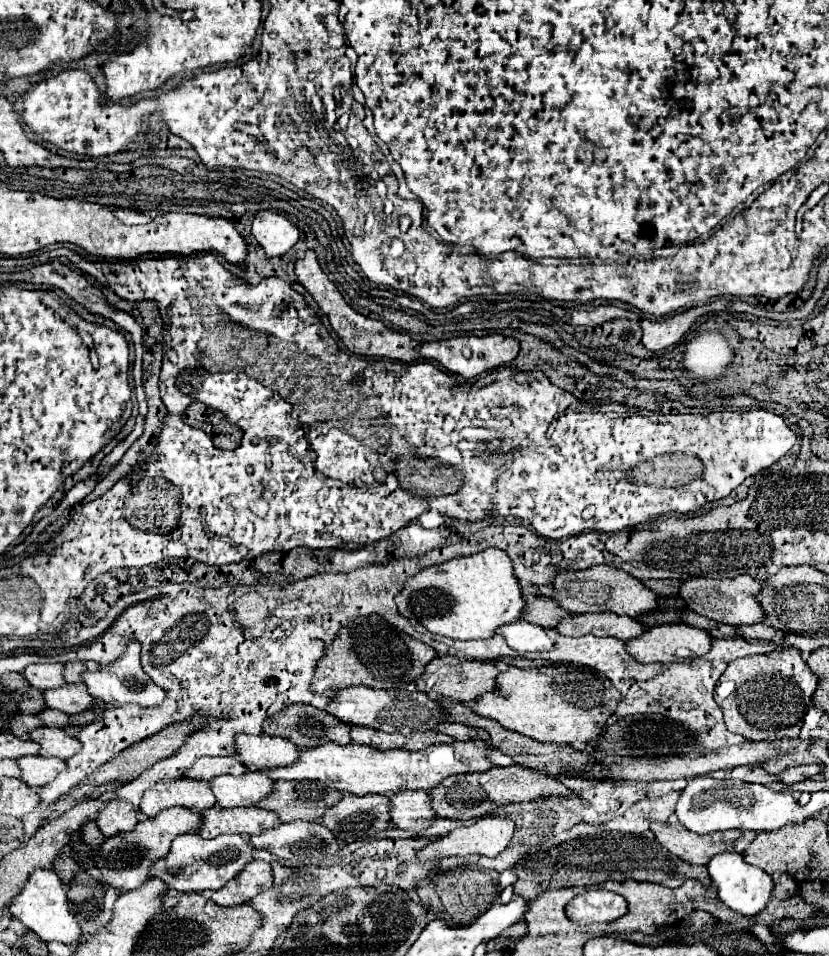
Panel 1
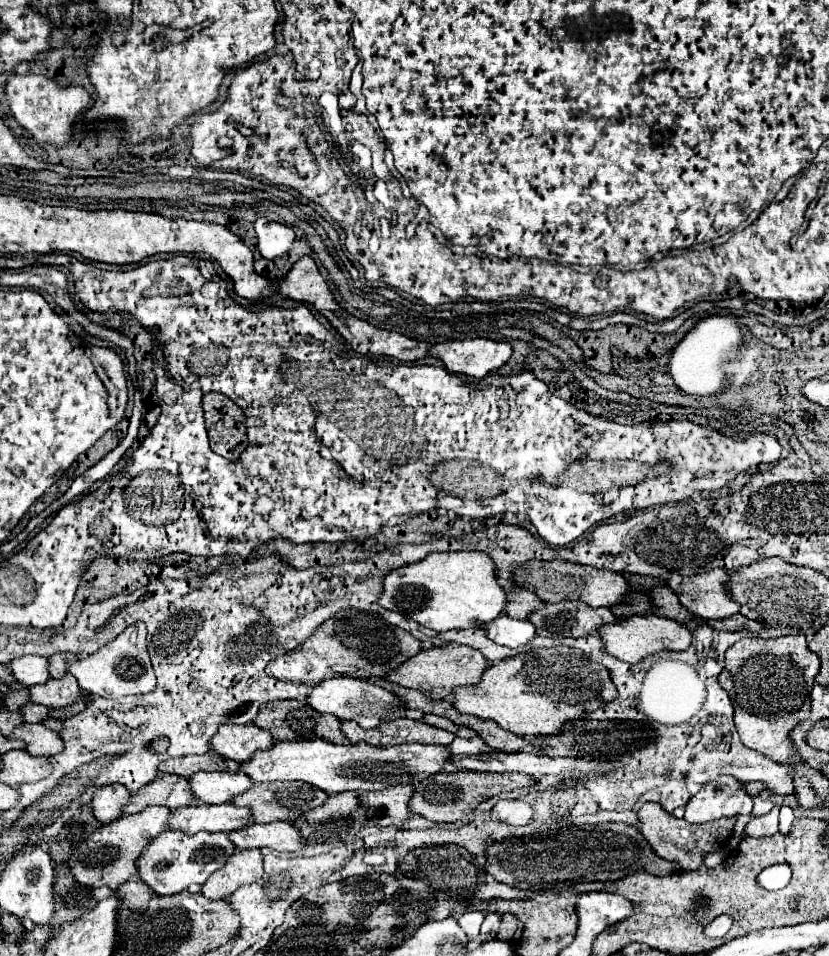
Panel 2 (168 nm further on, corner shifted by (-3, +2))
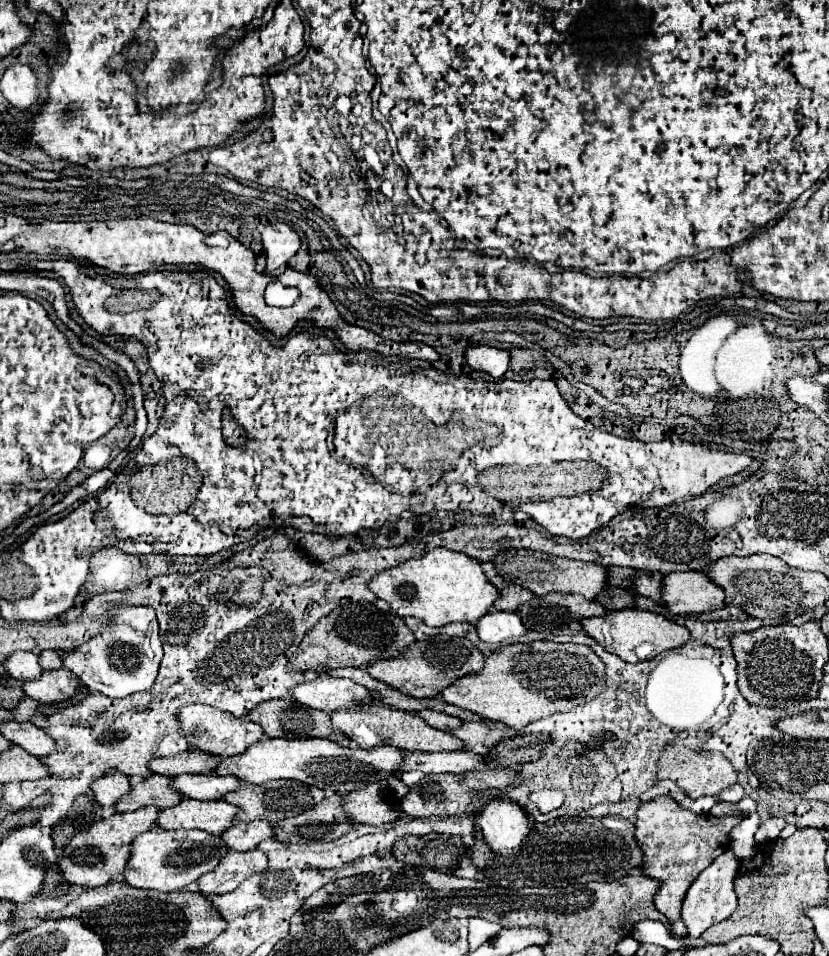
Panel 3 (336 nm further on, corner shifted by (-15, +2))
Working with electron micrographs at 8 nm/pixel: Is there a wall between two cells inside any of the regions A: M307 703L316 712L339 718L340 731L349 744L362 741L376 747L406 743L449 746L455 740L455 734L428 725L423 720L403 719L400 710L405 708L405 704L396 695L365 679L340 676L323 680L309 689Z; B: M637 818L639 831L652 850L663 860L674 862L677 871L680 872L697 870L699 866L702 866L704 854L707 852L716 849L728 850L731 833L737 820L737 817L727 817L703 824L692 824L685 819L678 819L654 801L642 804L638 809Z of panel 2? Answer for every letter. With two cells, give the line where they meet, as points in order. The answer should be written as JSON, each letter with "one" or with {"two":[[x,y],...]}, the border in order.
{"A":{"two":[[401,717],[382,721],[378,725],[369,728],[362,727],[352,719],[340,721]]},"B":"one"}

